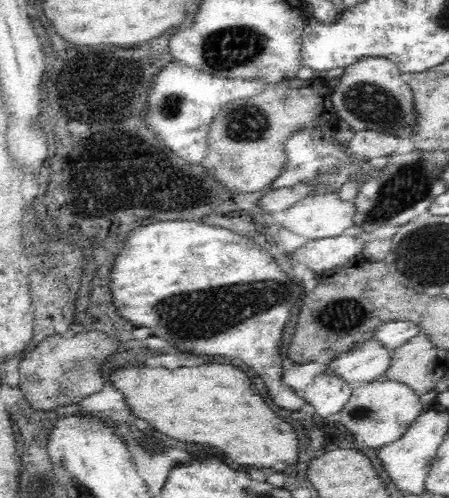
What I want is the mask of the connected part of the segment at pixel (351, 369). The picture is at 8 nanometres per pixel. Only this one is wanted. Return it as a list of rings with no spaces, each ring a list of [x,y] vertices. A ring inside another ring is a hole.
[[[373,338],[341,353],[325,365],[323,372],[335,372],[349,383],[373,381],[384,376],[391,367],[394,349]]]

